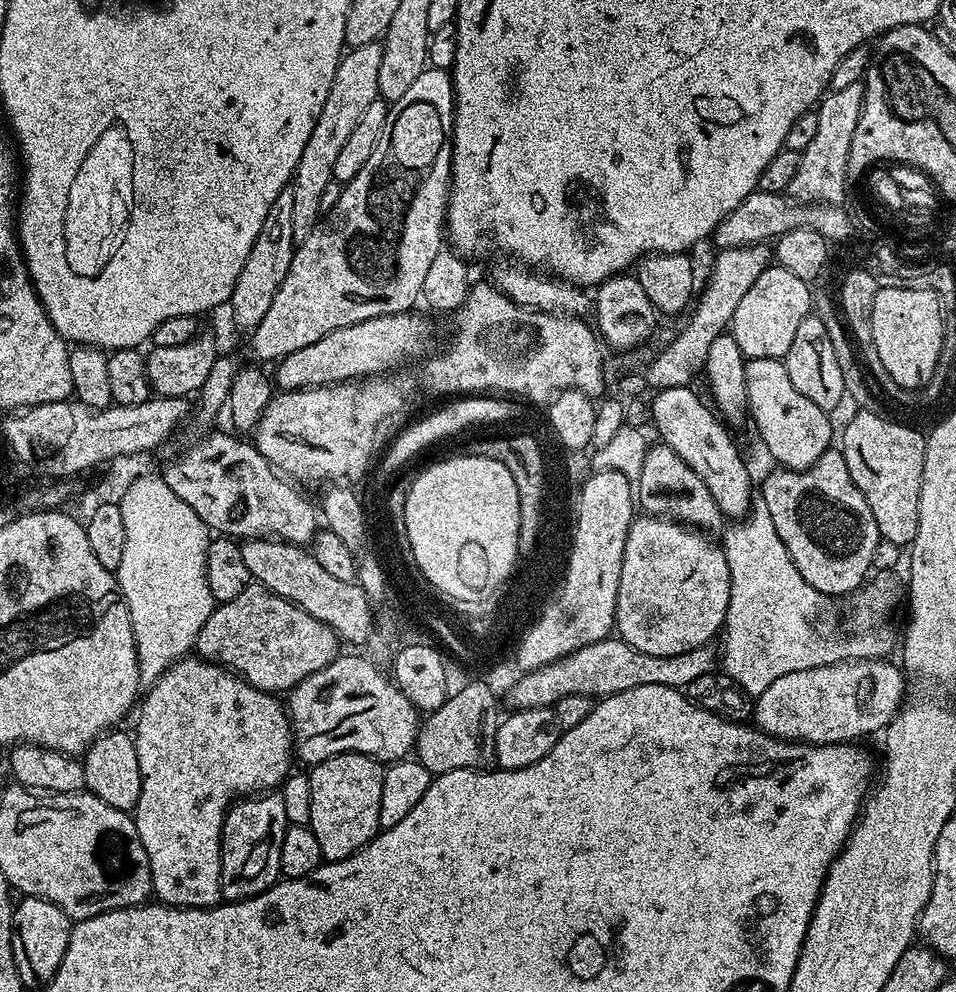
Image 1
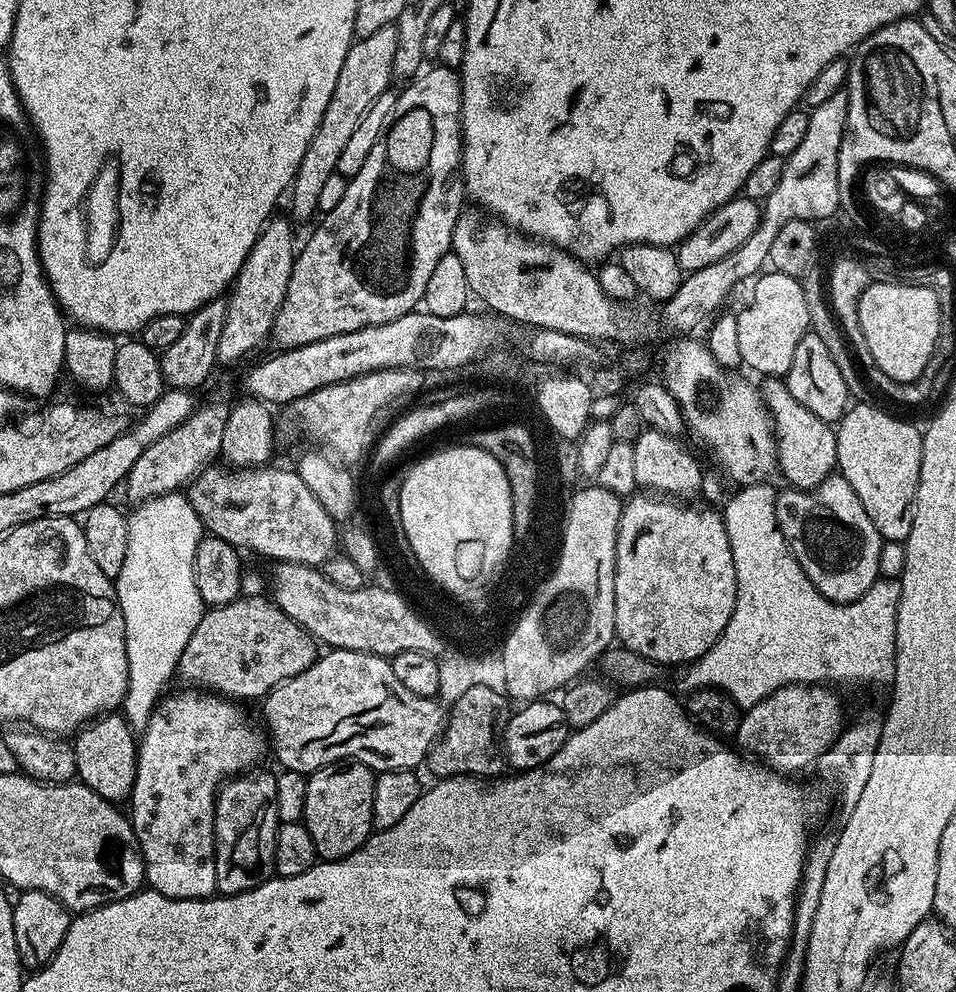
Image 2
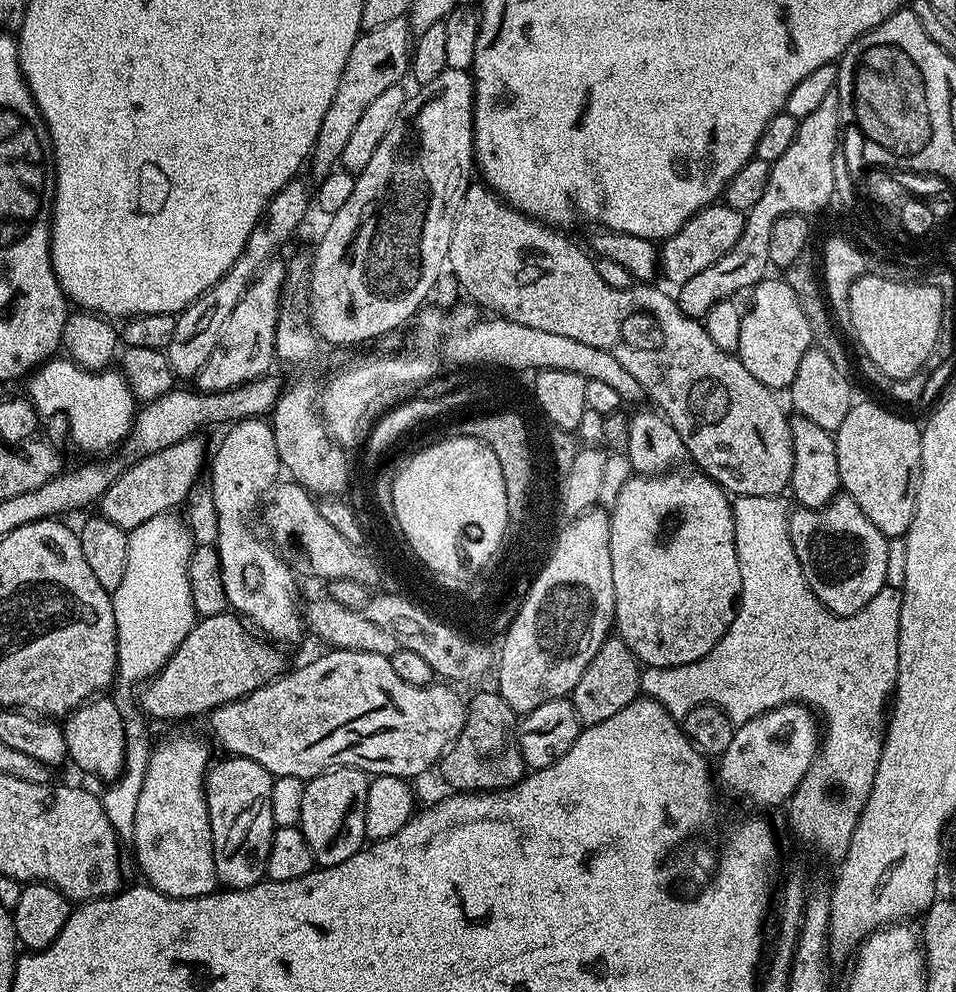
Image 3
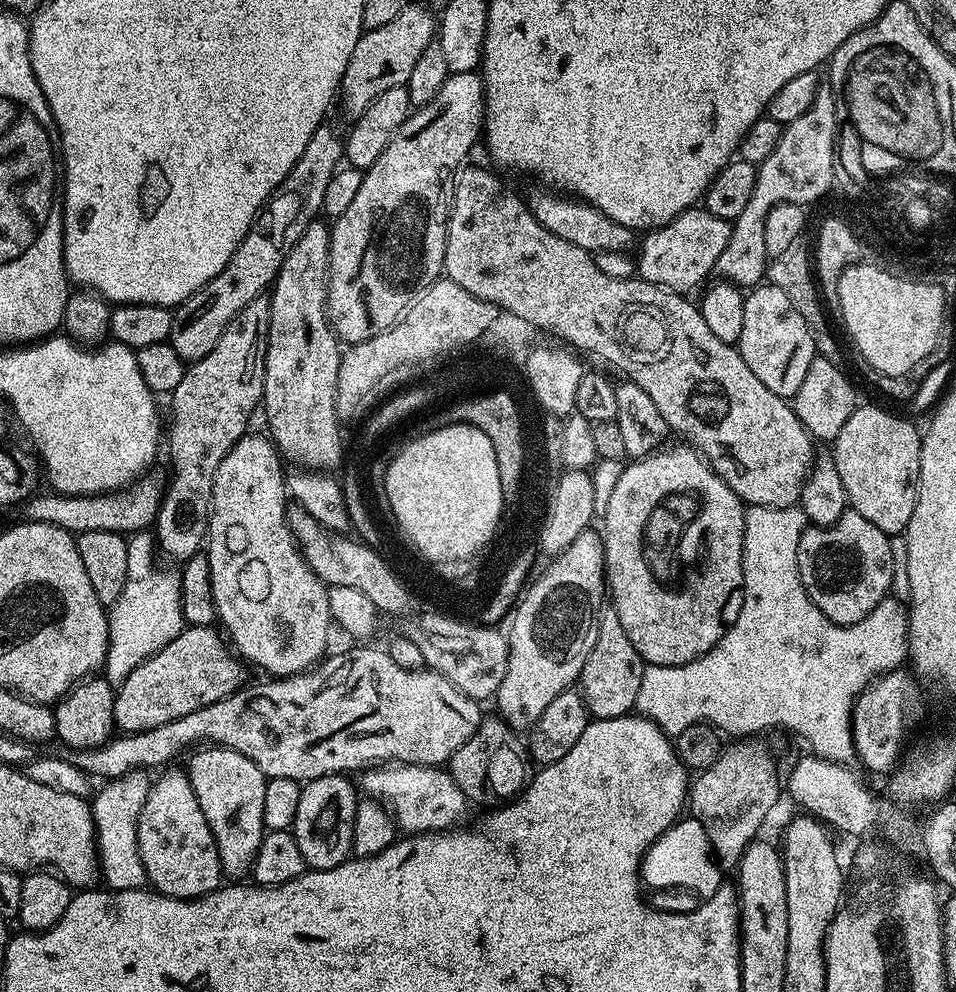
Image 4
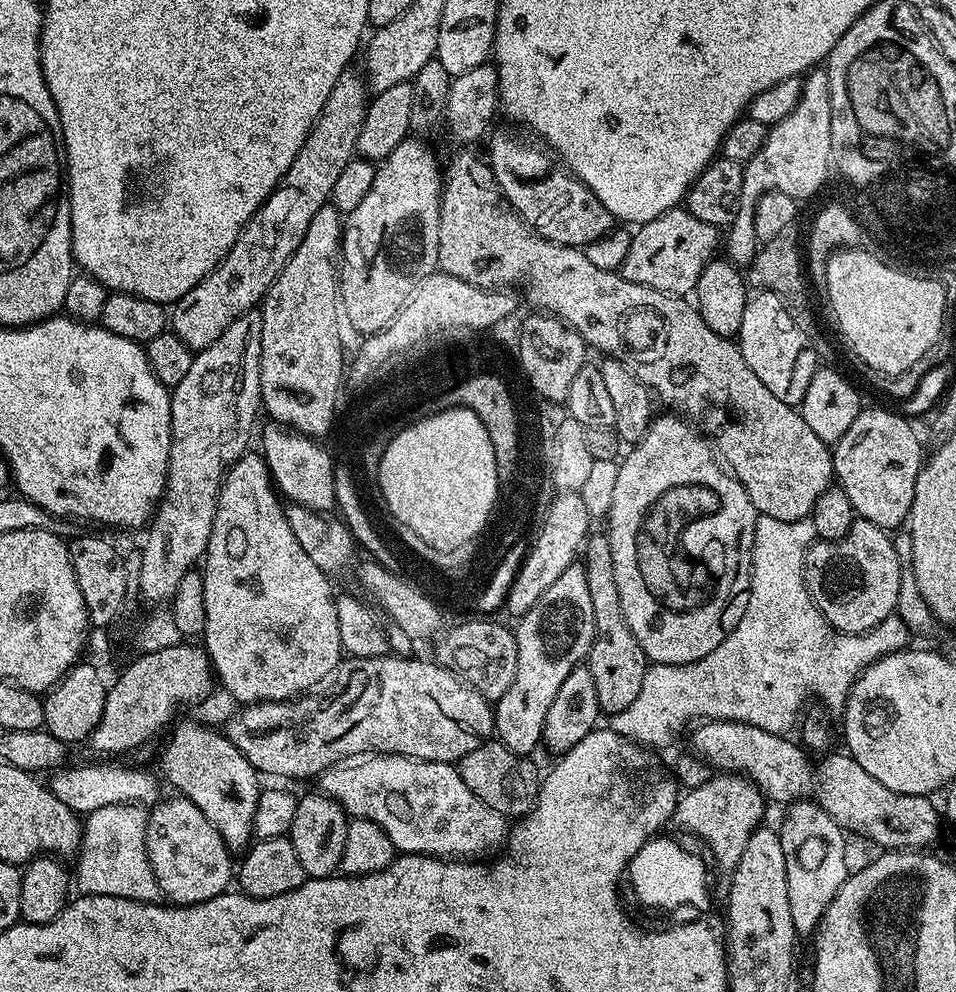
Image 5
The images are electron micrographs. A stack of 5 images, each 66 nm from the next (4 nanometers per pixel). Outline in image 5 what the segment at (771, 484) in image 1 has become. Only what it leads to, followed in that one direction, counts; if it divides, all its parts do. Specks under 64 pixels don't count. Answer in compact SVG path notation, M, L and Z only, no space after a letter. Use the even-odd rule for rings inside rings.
M855 519L846 534L837 540L817 539L806 550L804 581L812 600L822 614L840 632L869 632L887 616L893 615L898 602L900 563L892 545L892 536L869 520Z

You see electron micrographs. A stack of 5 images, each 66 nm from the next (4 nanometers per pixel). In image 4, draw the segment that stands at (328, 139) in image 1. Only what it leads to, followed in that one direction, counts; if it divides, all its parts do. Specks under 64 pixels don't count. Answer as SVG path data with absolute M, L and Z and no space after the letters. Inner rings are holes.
M409 2L386 26L369 28L361 32L350 62L346 62L344 77L340 80L338 104L344 107L349 121L355 122L380 94L395 87L405 87L422 50L434 42L438 32L438 20L427 3Z

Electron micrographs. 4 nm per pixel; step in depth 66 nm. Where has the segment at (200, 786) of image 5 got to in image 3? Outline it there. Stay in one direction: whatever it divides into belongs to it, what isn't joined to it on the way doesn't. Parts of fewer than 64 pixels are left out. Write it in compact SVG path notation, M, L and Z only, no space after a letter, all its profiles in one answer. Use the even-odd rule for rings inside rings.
M229 755L211 765L204 777L204 793L210 814L210 834L217 881L225 889L249 888L261 883L268 870L270 842L276 831L270 811L272 777L261 764L245 756Z

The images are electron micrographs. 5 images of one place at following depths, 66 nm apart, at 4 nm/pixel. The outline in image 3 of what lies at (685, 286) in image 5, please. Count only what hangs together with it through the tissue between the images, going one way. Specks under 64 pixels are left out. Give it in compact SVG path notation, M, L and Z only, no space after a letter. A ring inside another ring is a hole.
M723 202L710 204L696 212L674 235L663 241L659 249L659 271L673 286L685 284L694 274L706 270L706 266L714 266L722 254L726 254L738 242L744 229L745 213L734 210Z

